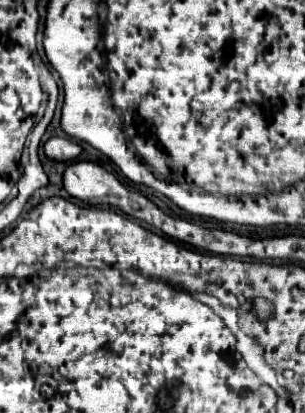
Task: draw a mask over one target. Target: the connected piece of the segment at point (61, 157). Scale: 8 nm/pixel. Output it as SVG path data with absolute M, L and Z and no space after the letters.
M50 137L44 143L44 153L56 161L70 161L82 153L82 147L68 137Z

